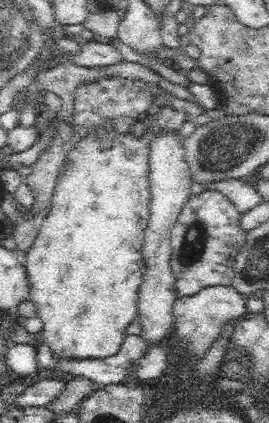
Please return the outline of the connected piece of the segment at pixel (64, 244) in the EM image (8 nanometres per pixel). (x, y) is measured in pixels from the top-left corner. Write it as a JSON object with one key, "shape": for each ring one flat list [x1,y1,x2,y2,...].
{"shape":[[168,105,163,108,162,113,156,116,148,117,146,124,141,124,129,131,121,131,117,125,113,125,109,119,100,120,93,125,85,136,82,136,67,152,62,160,58,177,53,189,50,207,46,212,45,218,42,220,40,231,37,233,36,239,26,251,26,262,24,264,26,284,30,300,37,308,37,315,43,321,42,338,51,345,51,349,57,352,57,355,63,357,102,357,115,354,122,340,125,338,122,332,124,328,133,322,136,316,136,300,138,297,138,286,142,279,144,271,144,262,142,261,142,244,144,242,145,223,148,218,147,206,149,206,149,191,147,186,148,173,148,156,153,140,159,136,167,136,174,133,179,125,185,121,185,115,179,113,172,106]]}

